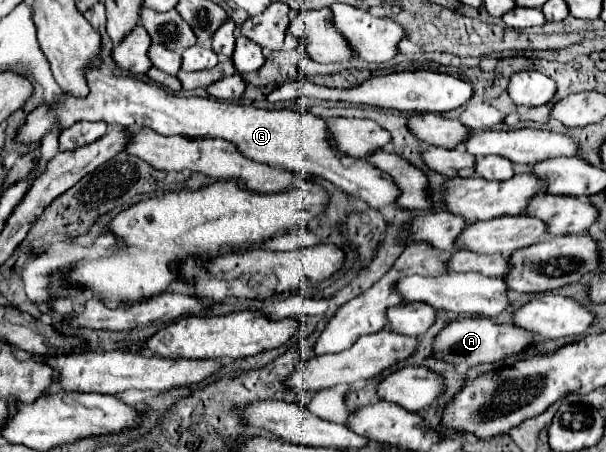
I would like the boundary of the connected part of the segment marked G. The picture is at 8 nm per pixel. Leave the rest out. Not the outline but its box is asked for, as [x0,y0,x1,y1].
[17,68,401,210]

